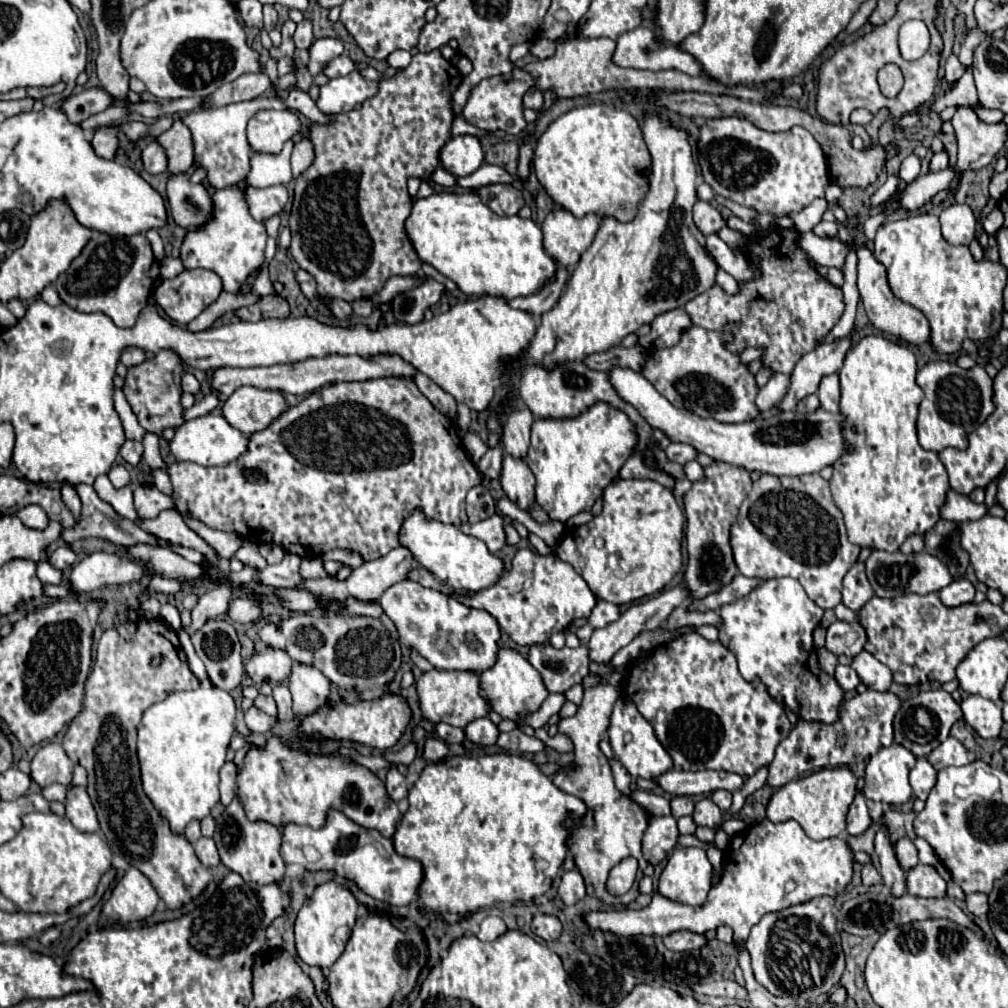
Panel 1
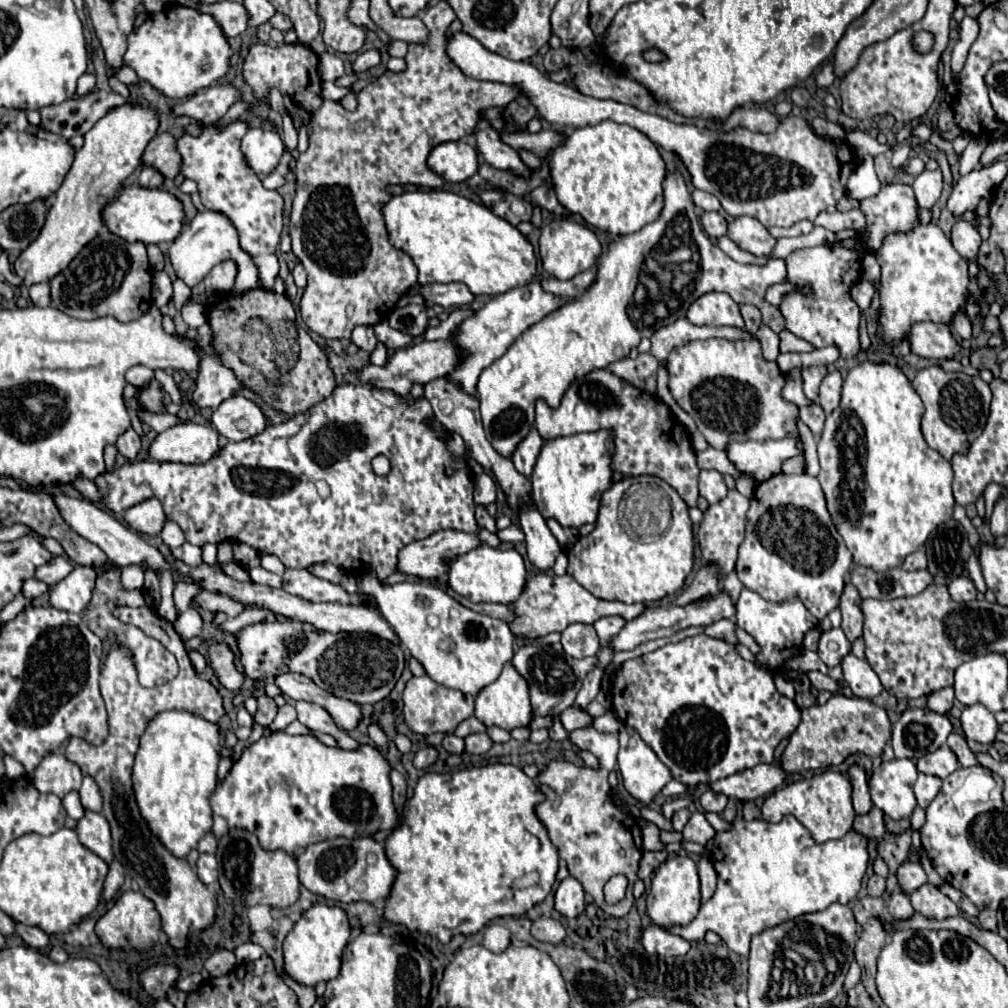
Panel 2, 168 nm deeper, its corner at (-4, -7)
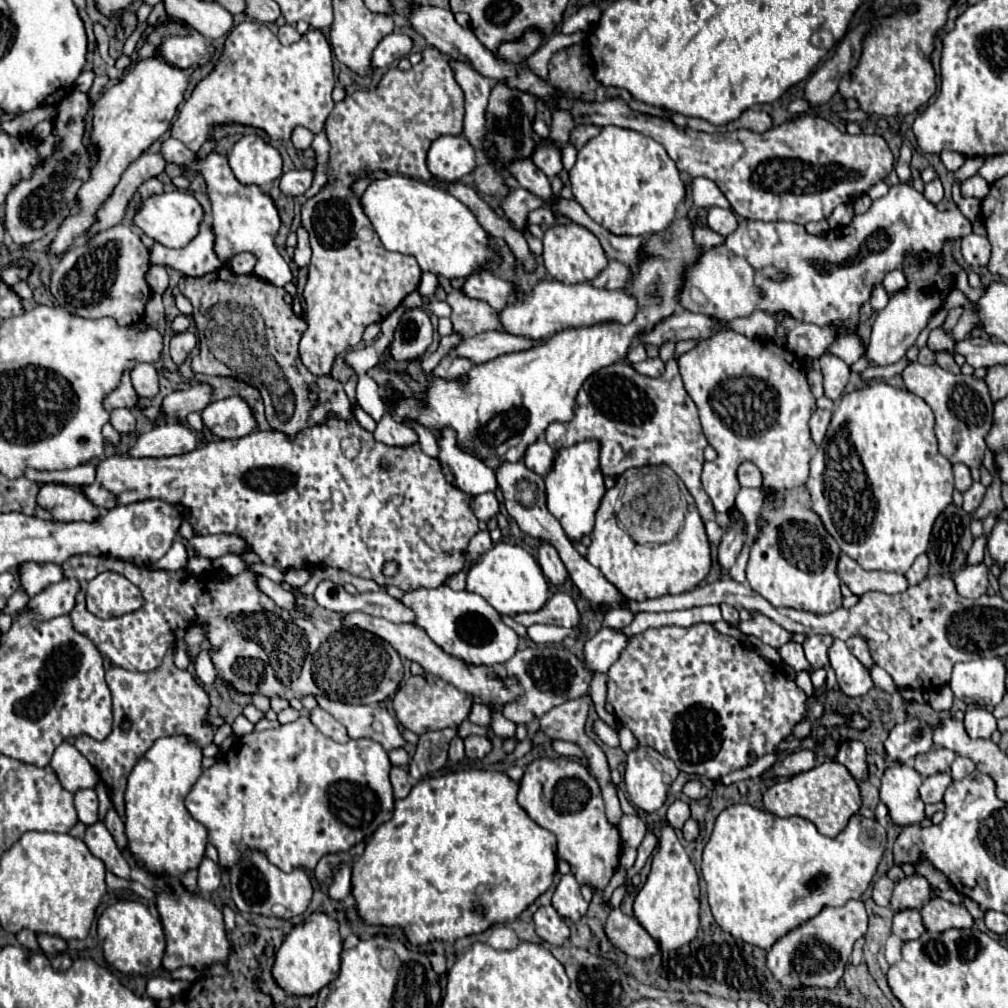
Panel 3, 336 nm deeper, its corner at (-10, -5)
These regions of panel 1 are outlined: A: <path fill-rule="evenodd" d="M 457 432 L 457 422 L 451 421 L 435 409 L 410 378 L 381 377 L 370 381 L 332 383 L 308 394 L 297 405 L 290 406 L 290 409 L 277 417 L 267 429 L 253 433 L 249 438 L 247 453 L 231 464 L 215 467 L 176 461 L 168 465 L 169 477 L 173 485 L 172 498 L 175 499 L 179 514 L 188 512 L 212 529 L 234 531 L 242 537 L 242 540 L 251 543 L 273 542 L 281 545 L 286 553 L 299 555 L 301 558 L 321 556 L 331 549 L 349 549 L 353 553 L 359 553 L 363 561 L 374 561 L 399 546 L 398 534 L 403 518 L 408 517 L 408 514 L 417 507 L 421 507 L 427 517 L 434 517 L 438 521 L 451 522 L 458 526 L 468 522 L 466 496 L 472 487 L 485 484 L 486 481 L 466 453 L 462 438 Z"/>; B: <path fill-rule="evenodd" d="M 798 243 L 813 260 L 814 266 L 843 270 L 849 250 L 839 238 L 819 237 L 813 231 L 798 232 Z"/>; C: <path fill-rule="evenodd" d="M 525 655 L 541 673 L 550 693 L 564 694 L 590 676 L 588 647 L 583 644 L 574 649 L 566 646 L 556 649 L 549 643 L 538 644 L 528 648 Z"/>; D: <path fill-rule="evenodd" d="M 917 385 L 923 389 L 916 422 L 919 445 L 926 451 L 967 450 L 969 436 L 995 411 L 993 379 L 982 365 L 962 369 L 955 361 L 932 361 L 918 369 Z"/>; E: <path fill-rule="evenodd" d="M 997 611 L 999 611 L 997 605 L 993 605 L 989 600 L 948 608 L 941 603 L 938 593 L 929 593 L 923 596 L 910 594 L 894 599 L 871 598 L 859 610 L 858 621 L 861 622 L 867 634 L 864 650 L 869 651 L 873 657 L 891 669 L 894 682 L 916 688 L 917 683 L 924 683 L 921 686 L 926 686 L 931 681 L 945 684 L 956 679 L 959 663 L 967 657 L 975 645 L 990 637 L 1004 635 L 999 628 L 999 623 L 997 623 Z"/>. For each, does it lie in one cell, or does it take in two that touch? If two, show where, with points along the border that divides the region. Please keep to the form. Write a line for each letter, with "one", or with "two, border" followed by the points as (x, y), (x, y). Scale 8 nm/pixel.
A: one
B: one
C: one
D: one
E: one

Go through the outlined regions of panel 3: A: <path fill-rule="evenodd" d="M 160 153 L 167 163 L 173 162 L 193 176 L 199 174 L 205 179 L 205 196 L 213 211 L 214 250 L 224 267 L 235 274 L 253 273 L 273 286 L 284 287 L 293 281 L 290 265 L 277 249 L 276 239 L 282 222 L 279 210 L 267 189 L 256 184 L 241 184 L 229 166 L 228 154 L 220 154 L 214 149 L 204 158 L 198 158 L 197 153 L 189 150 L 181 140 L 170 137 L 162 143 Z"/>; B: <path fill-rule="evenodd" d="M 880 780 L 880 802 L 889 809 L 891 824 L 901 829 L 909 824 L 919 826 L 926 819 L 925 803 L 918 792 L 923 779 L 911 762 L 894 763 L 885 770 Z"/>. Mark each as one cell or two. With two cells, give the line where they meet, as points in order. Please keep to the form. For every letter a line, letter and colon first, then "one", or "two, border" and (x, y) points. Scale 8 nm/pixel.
A: two, border (224, 263), (236, 253), (248, 251), (255, 259), (252, 272)
B: one

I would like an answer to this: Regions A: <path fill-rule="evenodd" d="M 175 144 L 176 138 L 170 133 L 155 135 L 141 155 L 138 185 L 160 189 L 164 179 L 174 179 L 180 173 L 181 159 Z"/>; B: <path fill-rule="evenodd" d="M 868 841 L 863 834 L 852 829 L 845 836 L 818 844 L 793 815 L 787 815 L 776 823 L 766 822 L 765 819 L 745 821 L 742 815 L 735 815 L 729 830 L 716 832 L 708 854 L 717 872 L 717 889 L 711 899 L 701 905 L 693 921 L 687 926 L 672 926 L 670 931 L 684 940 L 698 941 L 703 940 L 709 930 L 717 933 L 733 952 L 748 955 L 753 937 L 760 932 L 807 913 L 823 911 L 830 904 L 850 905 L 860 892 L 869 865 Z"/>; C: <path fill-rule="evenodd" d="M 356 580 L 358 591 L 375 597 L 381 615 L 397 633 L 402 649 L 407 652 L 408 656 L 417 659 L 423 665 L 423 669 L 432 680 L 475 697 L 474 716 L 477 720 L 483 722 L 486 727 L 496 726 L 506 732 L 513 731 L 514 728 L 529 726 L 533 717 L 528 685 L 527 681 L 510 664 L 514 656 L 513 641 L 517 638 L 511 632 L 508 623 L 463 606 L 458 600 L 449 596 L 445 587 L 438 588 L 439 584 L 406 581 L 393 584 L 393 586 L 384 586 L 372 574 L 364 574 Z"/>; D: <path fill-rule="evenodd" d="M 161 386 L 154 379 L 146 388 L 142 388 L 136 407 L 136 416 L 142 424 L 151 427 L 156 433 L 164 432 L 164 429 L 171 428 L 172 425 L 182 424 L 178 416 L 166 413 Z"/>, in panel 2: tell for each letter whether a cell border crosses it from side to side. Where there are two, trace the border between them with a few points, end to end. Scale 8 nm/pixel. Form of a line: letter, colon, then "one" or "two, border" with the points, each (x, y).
A: two, border (141, 166), (150, 165), (164, 178)
B: one
C: two, border (509, 663), (506, 662), (502, 666), (498, 676), (486, 685), (476, 697)
D: two, border (138, 404), (150, 411), (165, 413)

